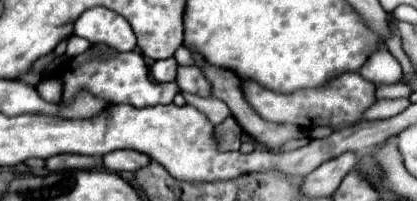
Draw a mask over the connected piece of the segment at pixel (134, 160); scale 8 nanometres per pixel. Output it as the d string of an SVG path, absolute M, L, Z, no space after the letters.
M115 150L103 156L105 168L113 172L137 172L151 162L149 156L135 150Z

